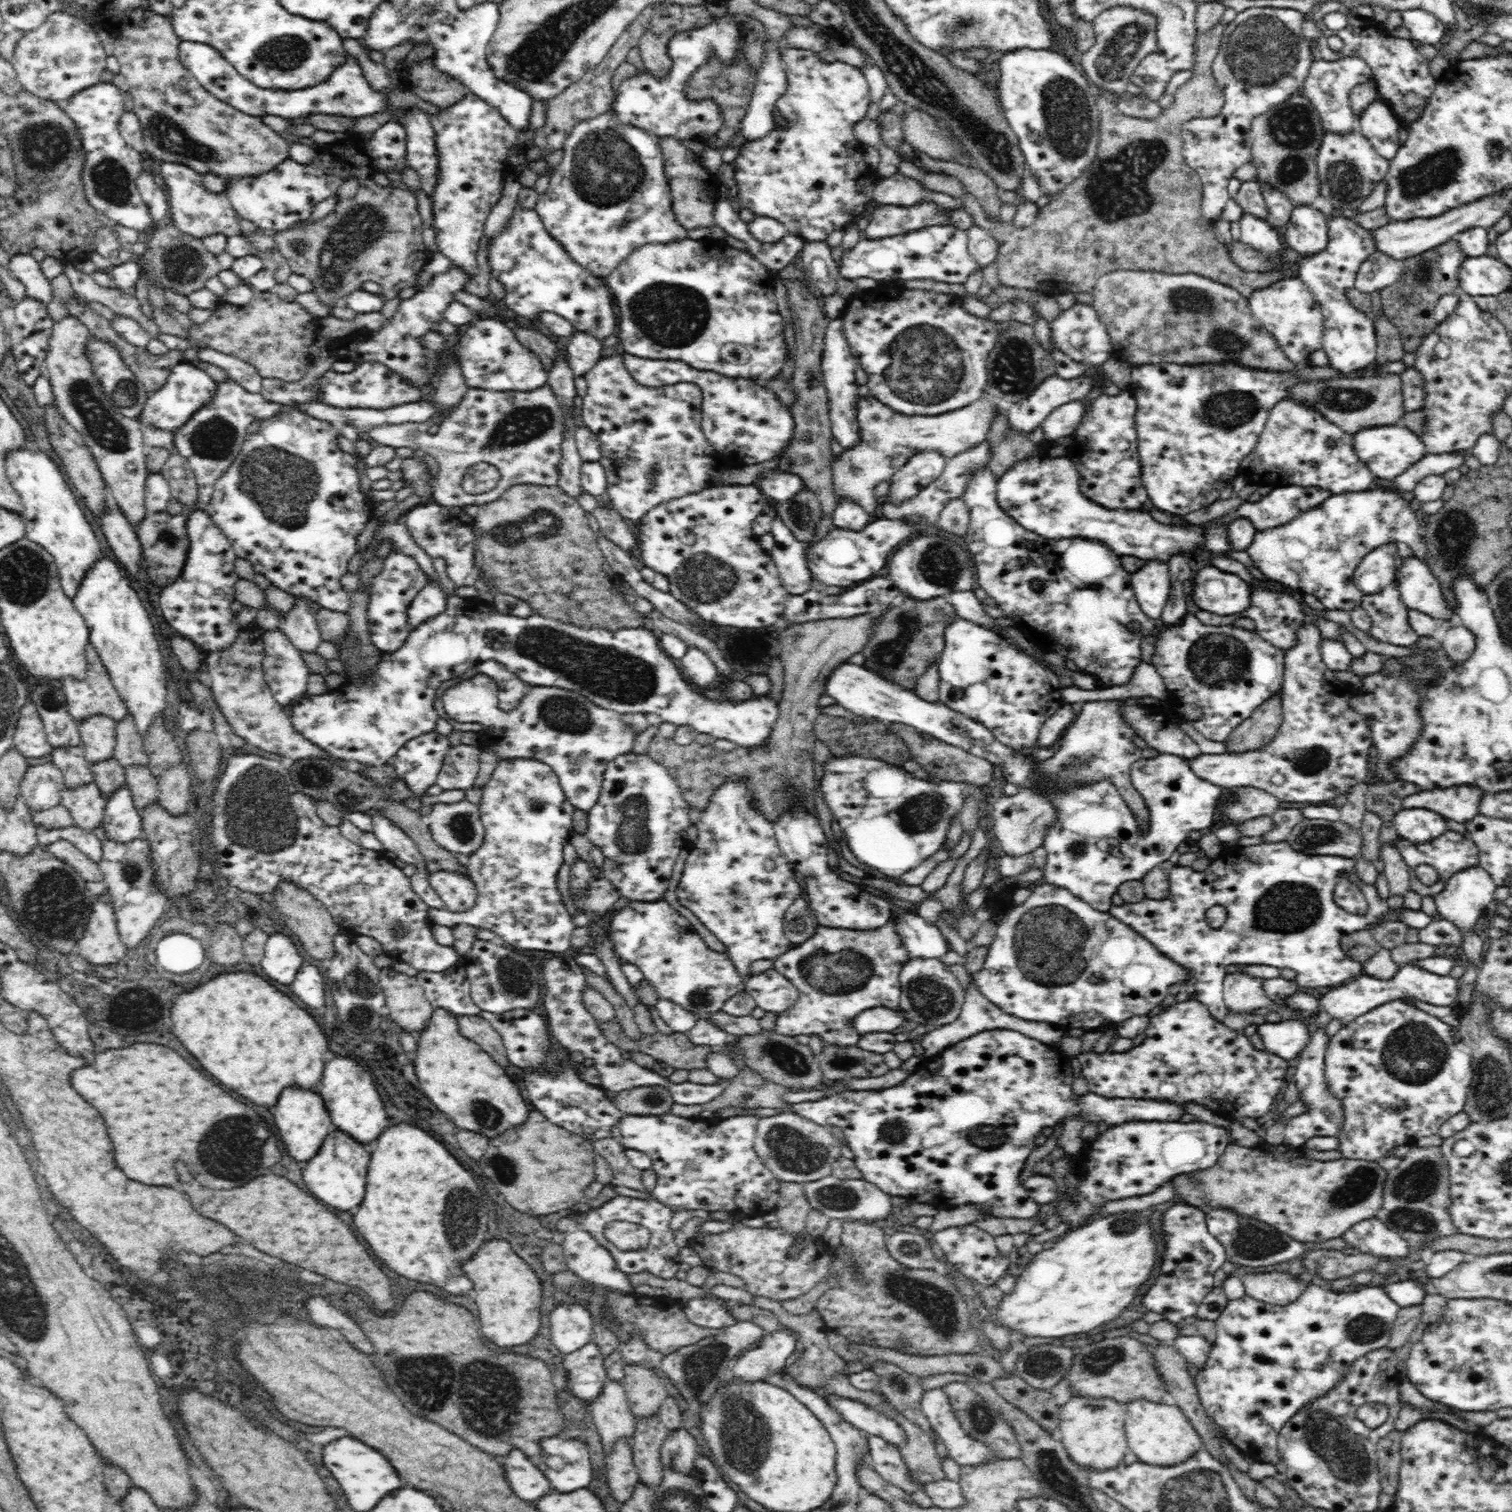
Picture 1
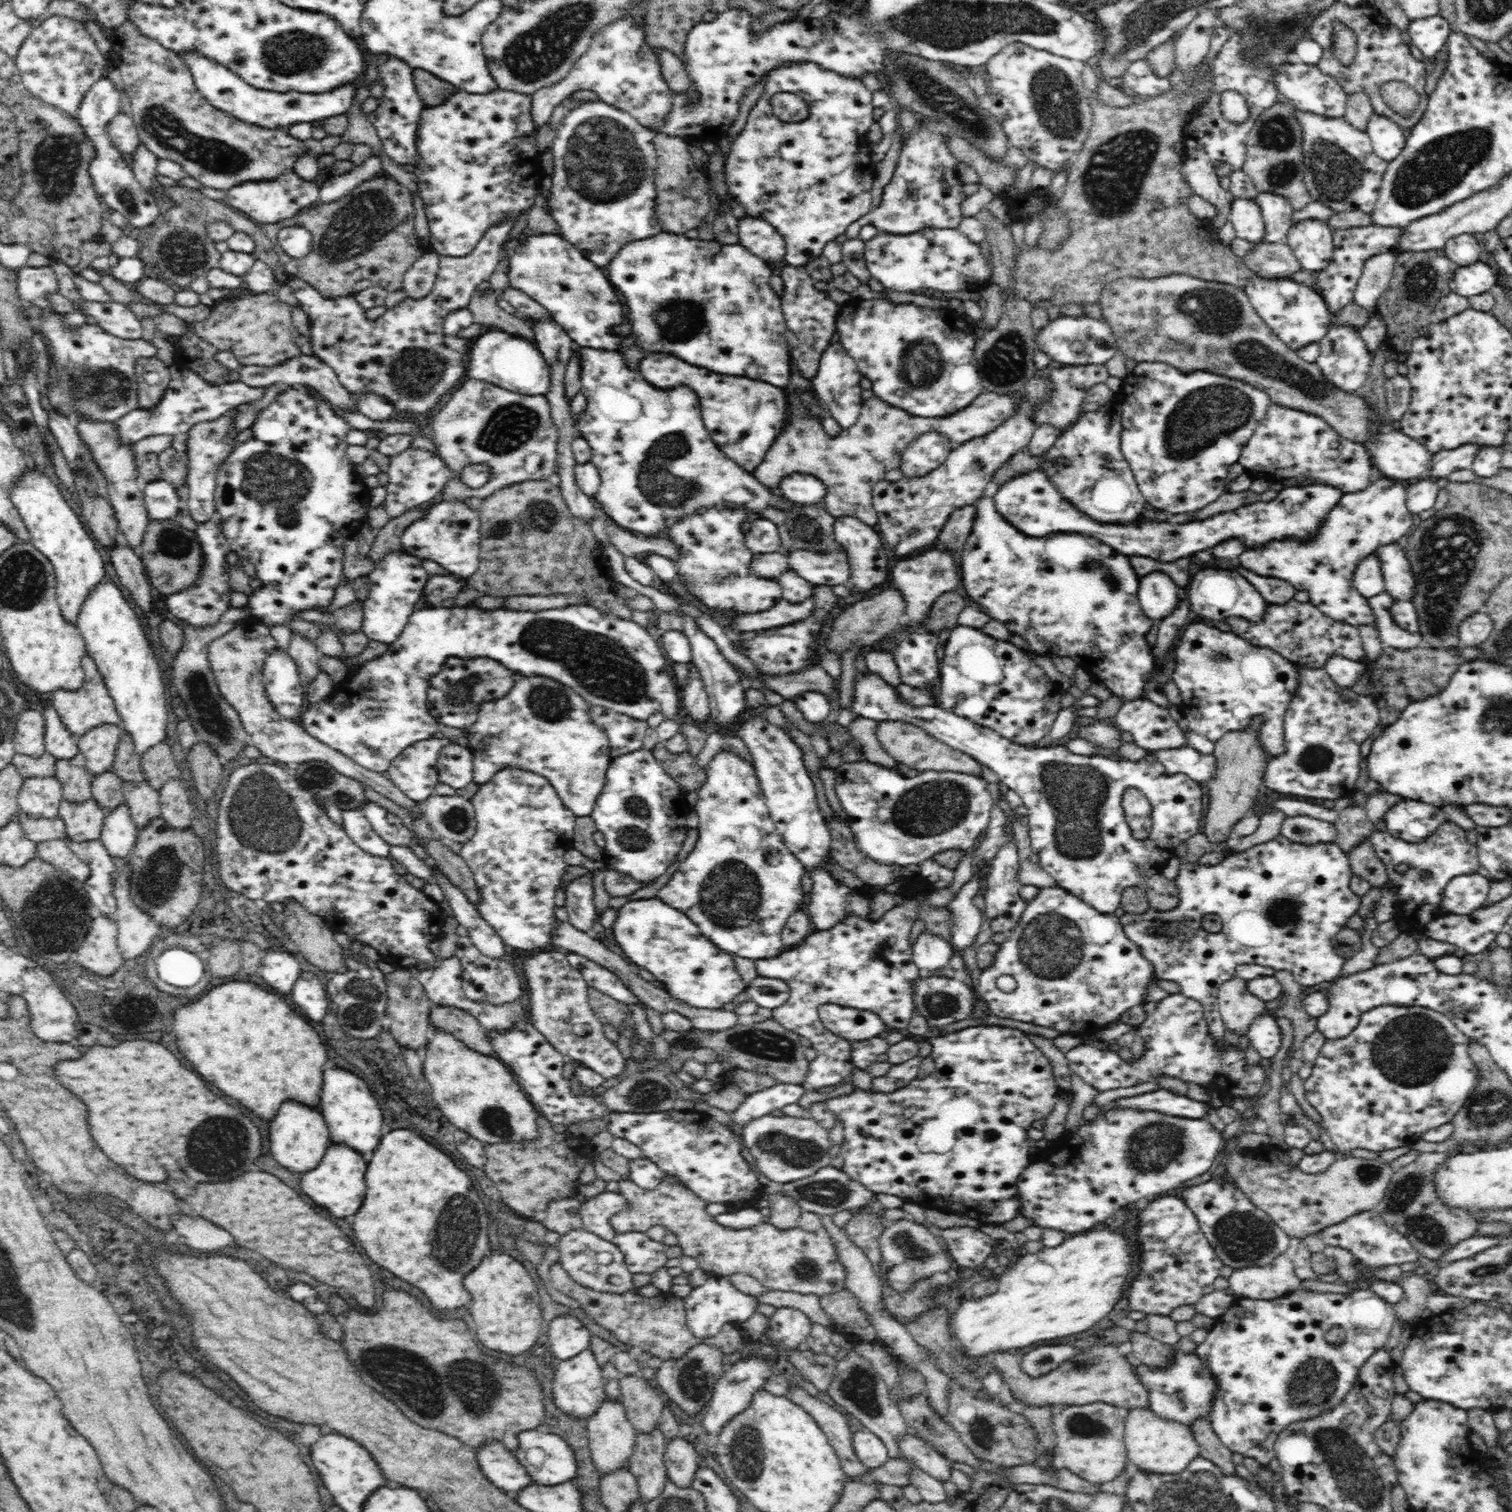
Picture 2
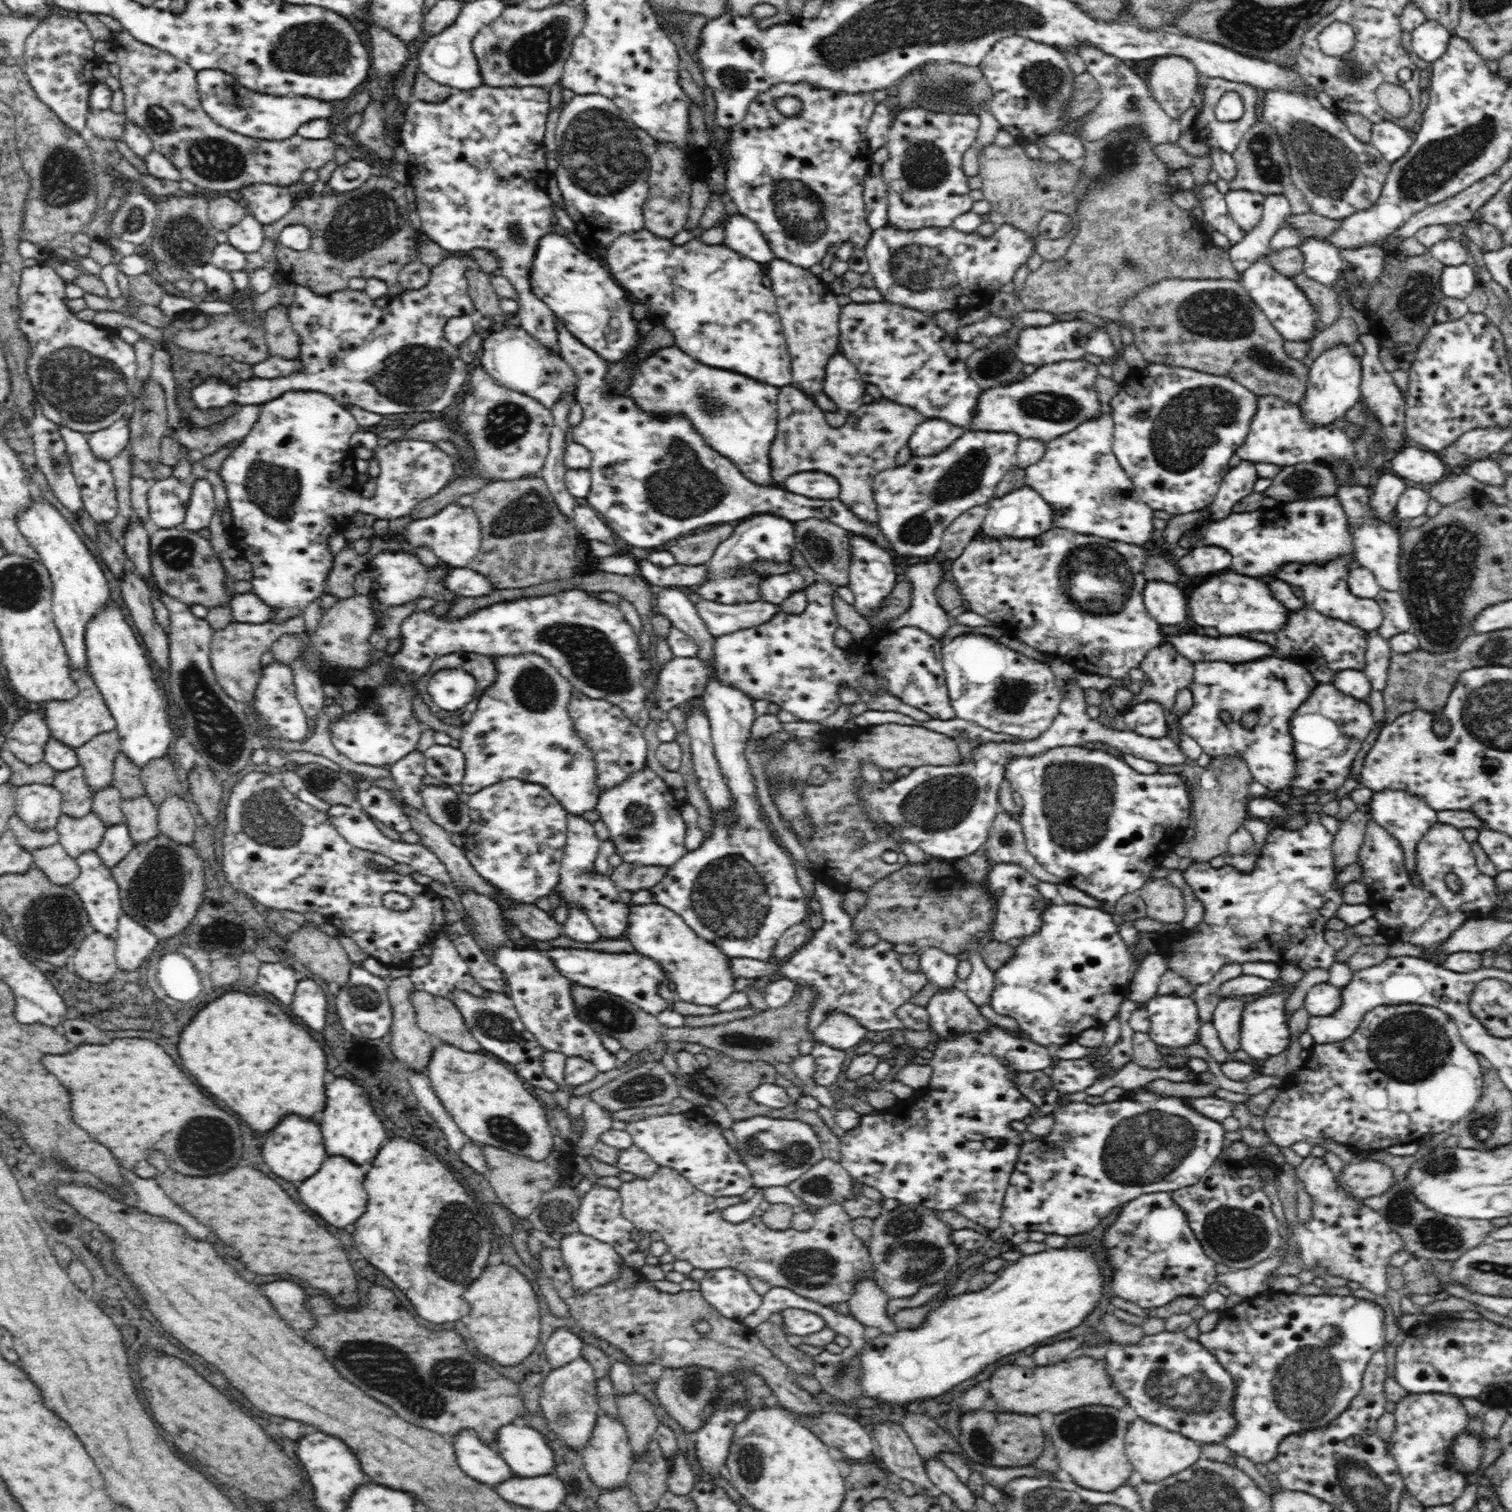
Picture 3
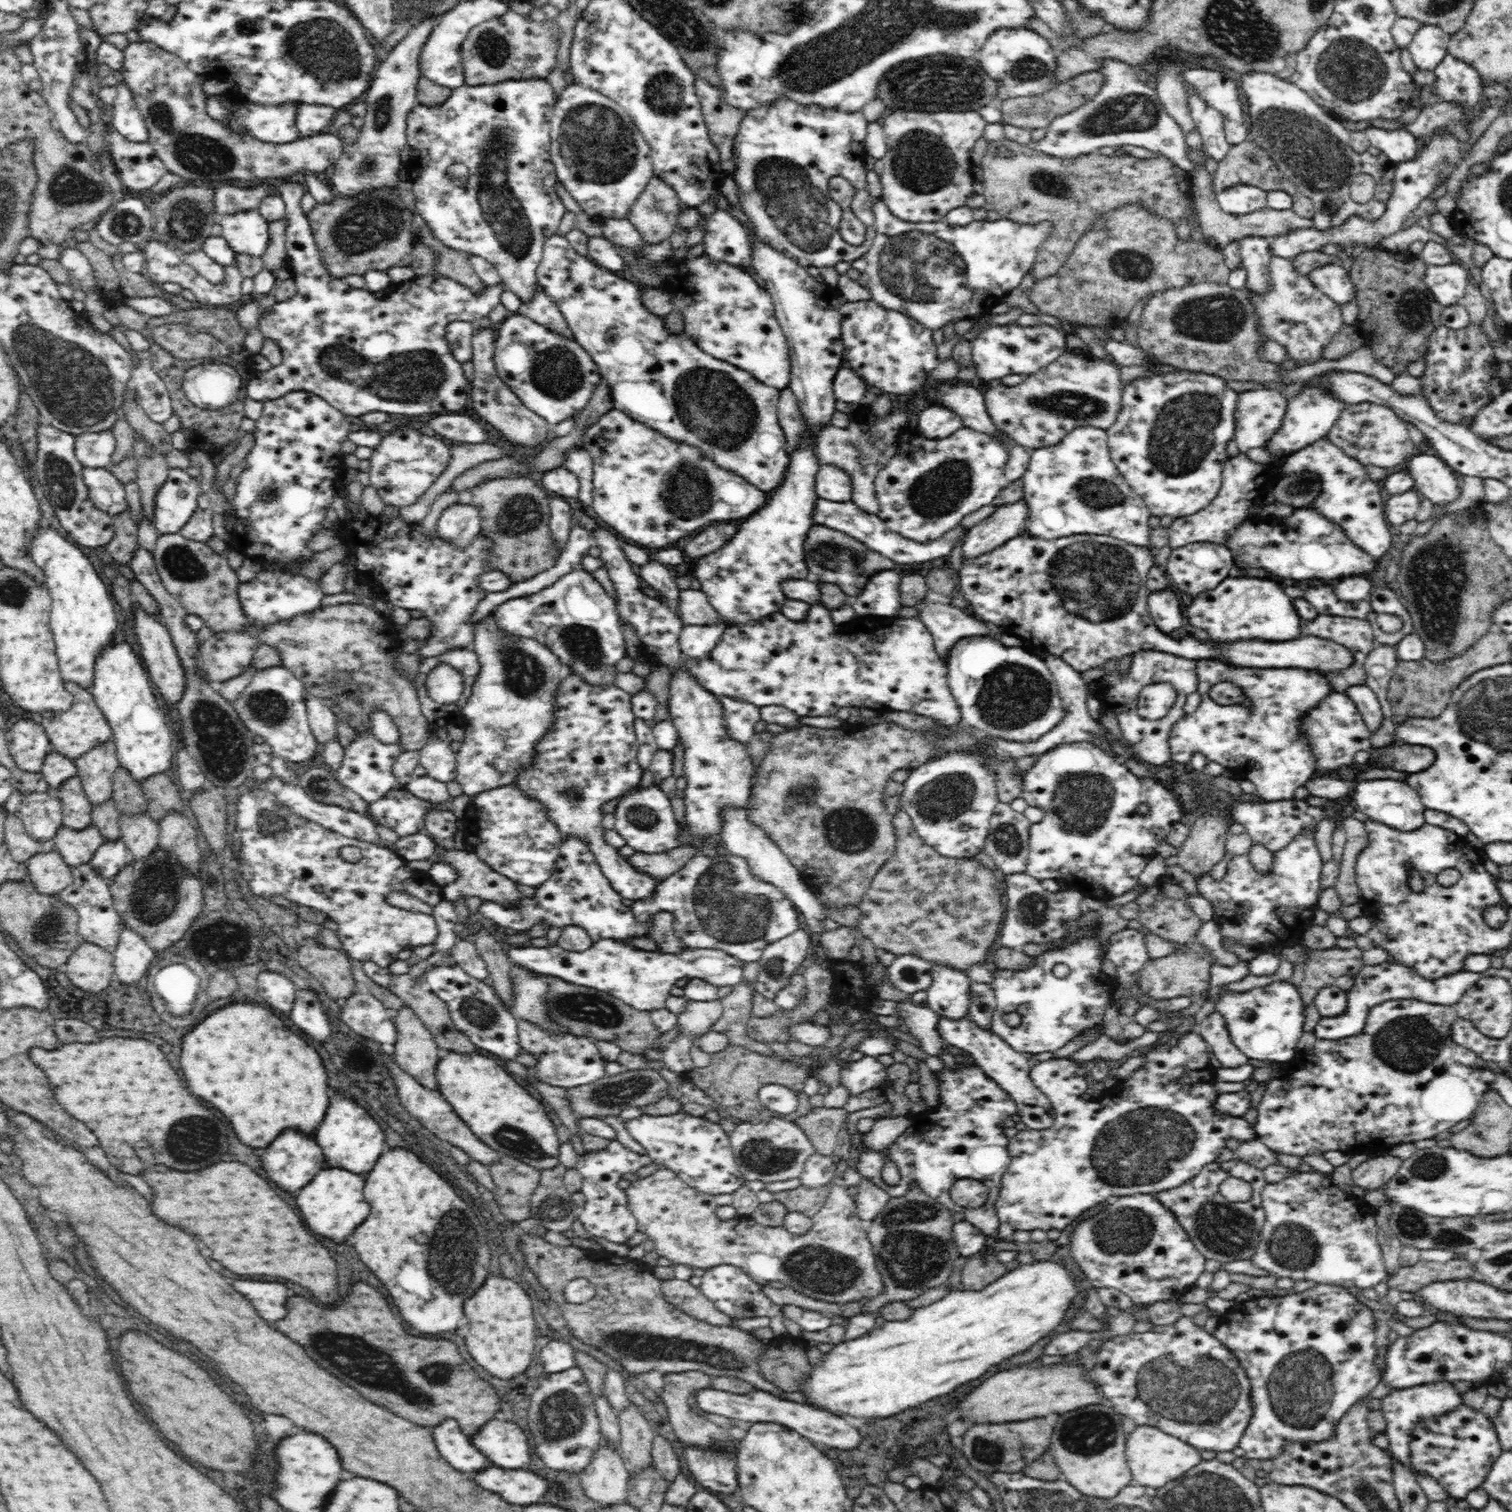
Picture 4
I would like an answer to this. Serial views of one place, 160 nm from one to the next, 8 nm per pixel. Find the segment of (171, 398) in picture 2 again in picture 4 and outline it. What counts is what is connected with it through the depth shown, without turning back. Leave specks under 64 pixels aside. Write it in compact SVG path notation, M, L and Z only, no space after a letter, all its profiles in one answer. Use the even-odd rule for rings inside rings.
M286 179L280 182L278 189L286 206L285 244L297 291L288 300L274 304L270 312L262 311L258 329L266 339L273 340L284 351L284 356L282 364L266 372L252 370L247 398L264 403L289 392L306 391L321 396L346 417L360 417L369 412L406 416L440 415L463 409L470 399L471 385L465 379L462 364L451 353L445 337L446 328L455 321L472 322L488 317L500 303L500 294L506 290L505 284L486 286L479 293L474 293L466 285L433 272L404 282L401 290L382 299L369 290L351 288L348 283L332 277L321 261L309 218L301 208L305 188ZM227 364L197 365L186 371L181 389L192 404L204 409L219 409L238 398L240 374ZM113 431L82 433L75 437L75 455L86 468L109 468L115 451Z

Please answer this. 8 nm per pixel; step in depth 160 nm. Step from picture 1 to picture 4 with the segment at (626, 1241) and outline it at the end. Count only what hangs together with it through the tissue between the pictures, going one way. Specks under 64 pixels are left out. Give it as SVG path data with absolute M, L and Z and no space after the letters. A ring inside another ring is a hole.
M660 1168L652 1175L632 1181L625 1190L628 1209L637 1220L637 1230L648 1235L653 1242L653 1251L659 1256L672 1260L675 1264L690 1266L692 1269L708 1270L719 1264L739 1267L759 1285L780 1282L787 1286L788 1292L798 1291L816 1300L833 1303L848 1303L862 1298L872 1299L885 1289L883 1277L877 1270L876 1257L872 1243L867 1237L867 1225L858 1219L855 1200L848 1194L847 1187L837 1183L831 1188L822 1209L812 1218L810 1230L804 1236L796 1236L782 1227L767 1227L754 1219L740 1216L740 1224L722 1222L717 1217L715 1196L704 1194L686 1184L676 1173Z

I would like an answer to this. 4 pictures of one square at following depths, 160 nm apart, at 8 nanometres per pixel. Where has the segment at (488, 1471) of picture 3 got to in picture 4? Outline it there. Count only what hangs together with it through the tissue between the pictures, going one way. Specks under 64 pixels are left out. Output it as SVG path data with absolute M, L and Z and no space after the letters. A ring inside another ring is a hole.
M444 1420L444 1424L434 1426L434 1444L457 1471L473 1473L492 1466L489 1457L472 1444L471 1437L460 1430L456 1420Z

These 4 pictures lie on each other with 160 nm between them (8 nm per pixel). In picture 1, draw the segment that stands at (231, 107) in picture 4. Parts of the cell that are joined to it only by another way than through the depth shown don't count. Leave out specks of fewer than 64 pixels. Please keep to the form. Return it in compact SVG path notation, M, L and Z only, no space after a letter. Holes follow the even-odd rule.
M182 41L179 44L179 57L181 63L210 94L250 116L262 117L272 114L291 122L299 122L304 121L310 114L320 113L358 119L362 116L376 114L386 108L388 92L372 87L364 79L362 67L348 54L346 54L346 62L338 66L330 74L328 80L294 91L260 88L238 74L238 71L221 55L221 52L209 44Z

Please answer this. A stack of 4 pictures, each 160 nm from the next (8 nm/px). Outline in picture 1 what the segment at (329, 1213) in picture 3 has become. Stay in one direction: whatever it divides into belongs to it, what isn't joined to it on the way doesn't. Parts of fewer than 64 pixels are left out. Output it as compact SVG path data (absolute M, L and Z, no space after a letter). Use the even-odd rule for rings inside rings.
M332 1132L324 1140L318 1156L314 1156L314 1160L311 1159L304 1168L302 1178L306 1188L324 1204L334 1206L338 1210L350 1210L358 1206L364 1198L368 1160L370 1160L370 1152L366 1152L366 1146L358 1144L354 1138L350 1138L344 1132Z

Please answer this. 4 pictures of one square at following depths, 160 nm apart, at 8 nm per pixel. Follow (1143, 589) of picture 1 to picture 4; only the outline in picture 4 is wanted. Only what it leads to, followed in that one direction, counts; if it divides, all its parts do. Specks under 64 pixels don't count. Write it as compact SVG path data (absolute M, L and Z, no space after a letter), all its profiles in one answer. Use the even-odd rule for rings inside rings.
M1164 588L1158 592L1150 592L1147 607L1155 625L1166 634L1174 634L1184 624L1180 600L1174 590Z

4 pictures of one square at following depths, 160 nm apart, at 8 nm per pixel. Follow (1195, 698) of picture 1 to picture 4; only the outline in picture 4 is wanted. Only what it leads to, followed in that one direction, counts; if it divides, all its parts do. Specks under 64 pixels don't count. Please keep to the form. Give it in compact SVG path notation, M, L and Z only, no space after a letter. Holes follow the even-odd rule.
M1198 660L1197 678L1198 693L1202 698L1199 708L1193 714L1186 715L1174 724L1169 735L1171 759L1187 763L1199 752L1209 761L1221 764L1230 771L1234 779L1250 780L1254 784L1256 794L1263 801L1295 799L1295 790L1305 786L1310 777L1316 775L1314 768L1314 751L1310 751L1310 743L1301 734L1301 725L1310 708L1316 708L1324 698L1333 691L1324 675L1308 672L1302 668L1230 668L1215 660ZM1219 684L1238 684L1250 701L1248 706L1241 704L1222 705L1214 702L1209 695L1210 690Z

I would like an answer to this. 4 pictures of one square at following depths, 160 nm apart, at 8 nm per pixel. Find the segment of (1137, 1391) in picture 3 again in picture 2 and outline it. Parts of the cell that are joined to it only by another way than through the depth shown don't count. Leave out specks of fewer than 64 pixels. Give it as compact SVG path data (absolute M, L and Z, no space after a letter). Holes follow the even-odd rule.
M1175 1350L1167 1365L1152 1369L1144 1362L1137 1361L1135 1368L1136 1376L1148 1389L1149 1409L1158 1417L1178 1422L1188 1427L1195 1424L1199 1419L1209 1420L1212 1411L1212 1400L1214 1392L1218 1390L1216 1379L1210 1375L1208 1363L1196 1353L1184 1353Z

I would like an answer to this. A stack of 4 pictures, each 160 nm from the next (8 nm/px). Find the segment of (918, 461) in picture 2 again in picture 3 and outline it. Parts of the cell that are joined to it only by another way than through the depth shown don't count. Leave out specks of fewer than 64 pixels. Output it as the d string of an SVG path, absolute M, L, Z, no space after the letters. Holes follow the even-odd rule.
M920 419L907 446L914 456L934 456L945 452L966 431L965 427L956 426L944 419Z

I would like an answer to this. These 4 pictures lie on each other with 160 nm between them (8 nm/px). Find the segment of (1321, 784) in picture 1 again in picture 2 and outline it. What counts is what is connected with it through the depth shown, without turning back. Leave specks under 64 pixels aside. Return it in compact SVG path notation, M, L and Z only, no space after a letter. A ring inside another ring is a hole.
M1299 665L1299 688L1288 704L1284 716L1284 749L1280 756L1269 758L1263 783L1268 789L1285 795L1312 799L1346 800L1352 798L1356 791L1356 781L1360 772L1360 746L1379 724L1379 708L1376 698L1360 696L1350 689L1338 688L1324 668L1306 669ZM1185 747L1148 751L1170 774L1188 775L1196 783L1207 783L1216 774L1213 754L1202 754L1195 748Z

